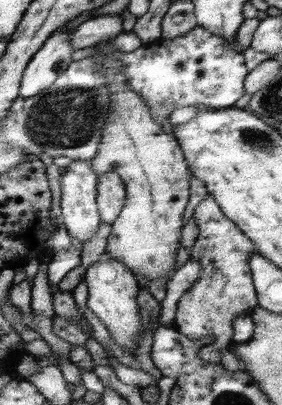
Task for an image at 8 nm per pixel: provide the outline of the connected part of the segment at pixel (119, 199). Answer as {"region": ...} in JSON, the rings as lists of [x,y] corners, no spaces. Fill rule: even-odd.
{"region":[[[108,172],[99,178],[99,209],[104,223],[114,223],[126,205],[126,185],[118,173]]]}

